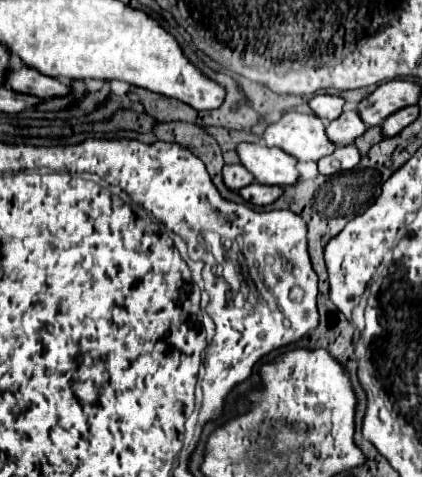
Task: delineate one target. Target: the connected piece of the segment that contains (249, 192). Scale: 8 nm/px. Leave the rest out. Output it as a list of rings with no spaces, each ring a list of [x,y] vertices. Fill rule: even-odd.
[[[249,184],[245,188],[239,190],[239,194],[243,196],[245,202],[251,202],[251,204],[257,204],[257,206],[267,206],[267,204],[273,204],[281,194],[283,194],[285,188],[281,186],[265,186],[265,184]]]

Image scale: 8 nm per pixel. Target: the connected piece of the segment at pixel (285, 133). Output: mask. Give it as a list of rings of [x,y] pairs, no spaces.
[[[285,112],[279,122],[269,124],[263,140],[267,146],[277,146],[293,154],[299,162],[319,160],[333,154],[335,146],[325,136],[325,124],[313,114]]]

